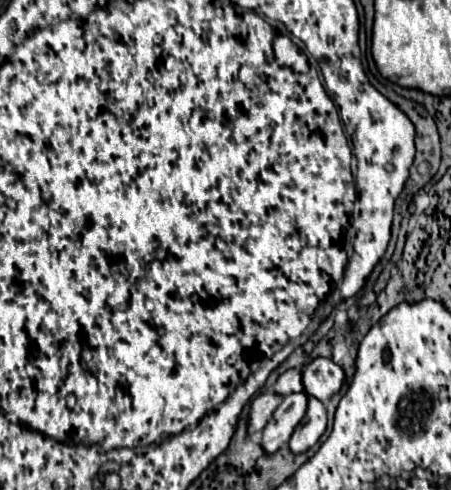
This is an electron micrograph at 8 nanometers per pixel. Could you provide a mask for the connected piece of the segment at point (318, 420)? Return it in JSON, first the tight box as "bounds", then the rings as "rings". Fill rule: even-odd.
{"bounds":[288,398,326,454],"rings":[[[310,398],[306,414],[300,420],[300,424],[296,426],[296,430],[288,442],[290,452],[294,452],[294,454],[306,452],[320,440],[324,430],[326,430],[326,408],[320,400]]]}

